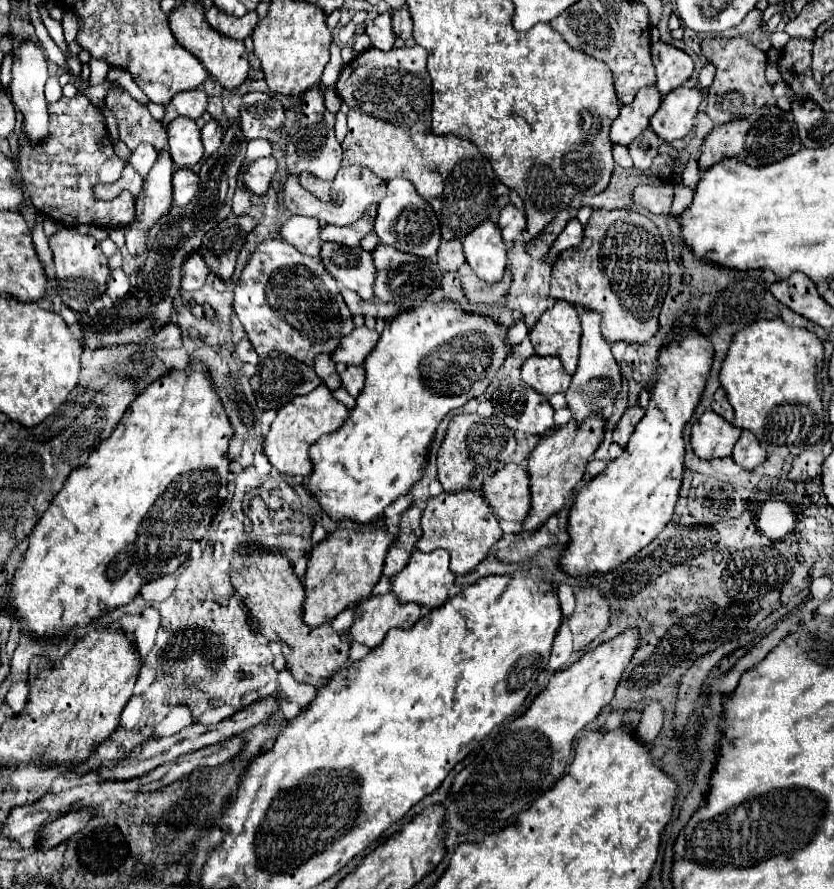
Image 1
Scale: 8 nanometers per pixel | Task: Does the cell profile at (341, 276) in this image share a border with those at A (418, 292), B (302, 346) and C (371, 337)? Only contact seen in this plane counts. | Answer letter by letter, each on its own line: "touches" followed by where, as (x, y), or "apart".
A: touches (376, 273)
B: touches (328, 271)
C: apart

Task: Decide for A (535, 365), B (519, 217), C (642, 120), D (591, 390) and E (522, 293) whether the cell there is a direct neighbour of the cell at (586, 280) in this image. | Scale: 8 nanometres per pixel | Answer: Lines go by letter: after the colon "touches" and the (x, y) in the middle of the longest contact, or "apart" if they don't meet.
A: apart
B: apart
C: apart
D: touches (600, 322)
E: touches (551, 281)

